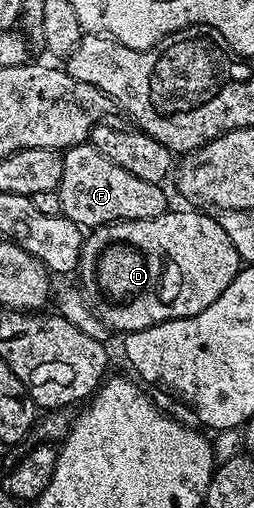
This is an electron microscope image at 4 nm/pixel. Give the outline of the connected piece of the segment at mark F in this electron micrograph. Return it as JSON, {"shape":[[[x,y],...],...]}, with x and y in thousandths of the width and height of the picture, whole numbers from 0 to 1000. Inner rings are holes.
{"shape":[[[350,280],[291,283],[283,291],[252,293],[240,307],[240,356],[217,372],[240,400],[240,423],[335,453],[394,449],[402,441],[453,441],[465,433],[591,433],[638,425],[669,407],[650,374],[638,364],[563,358],[563,350],[531,350],[531,343],[437,319],[437,311],[421,311]]]}

